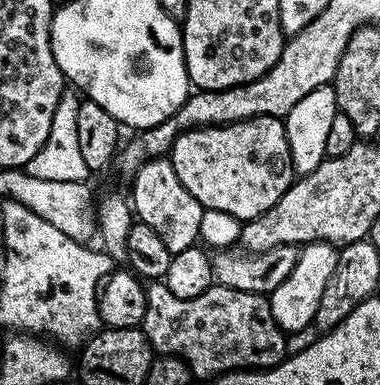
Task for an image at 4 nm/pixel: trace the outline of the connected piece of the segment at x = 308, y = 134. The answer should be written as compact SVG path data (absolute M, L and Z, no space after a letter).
M333 85L317 87L297 102L284 118L285 134L289 142L290 160L297 175L311 173L326 156L344 154L356 142L354 127L339 113Z

